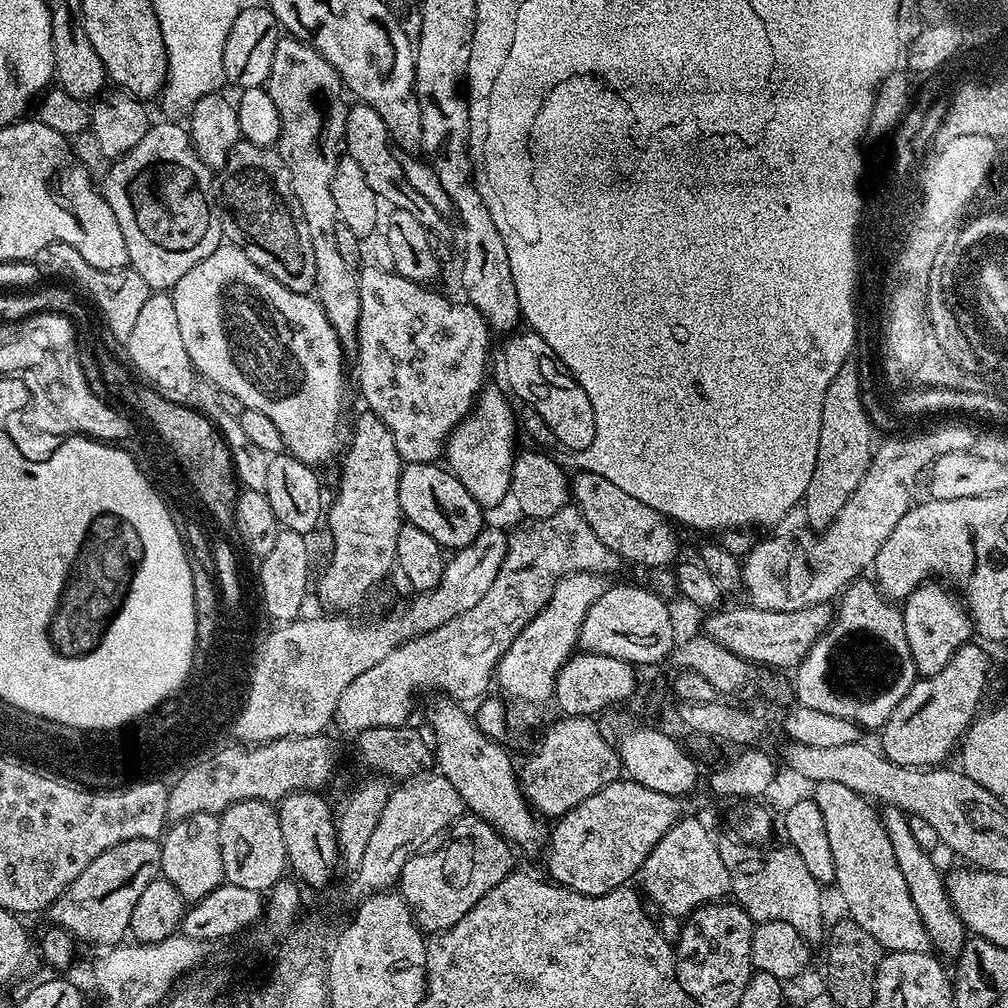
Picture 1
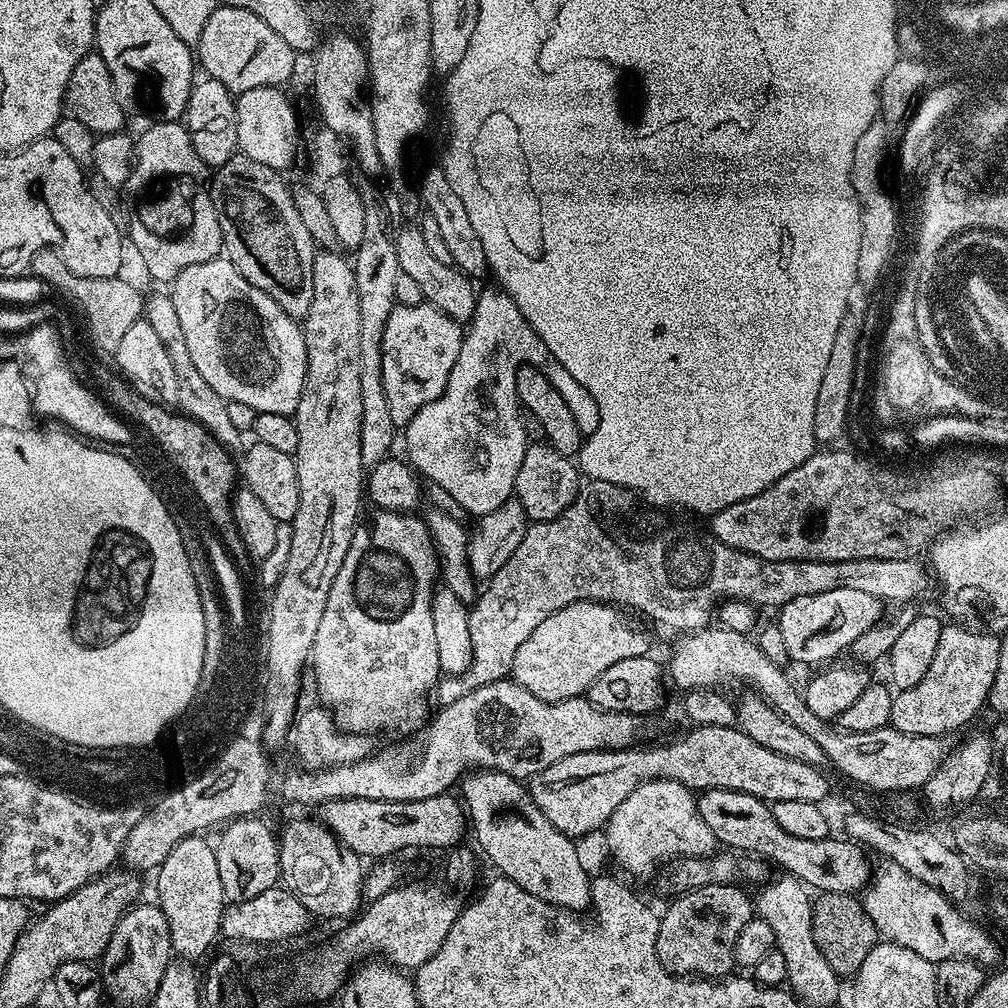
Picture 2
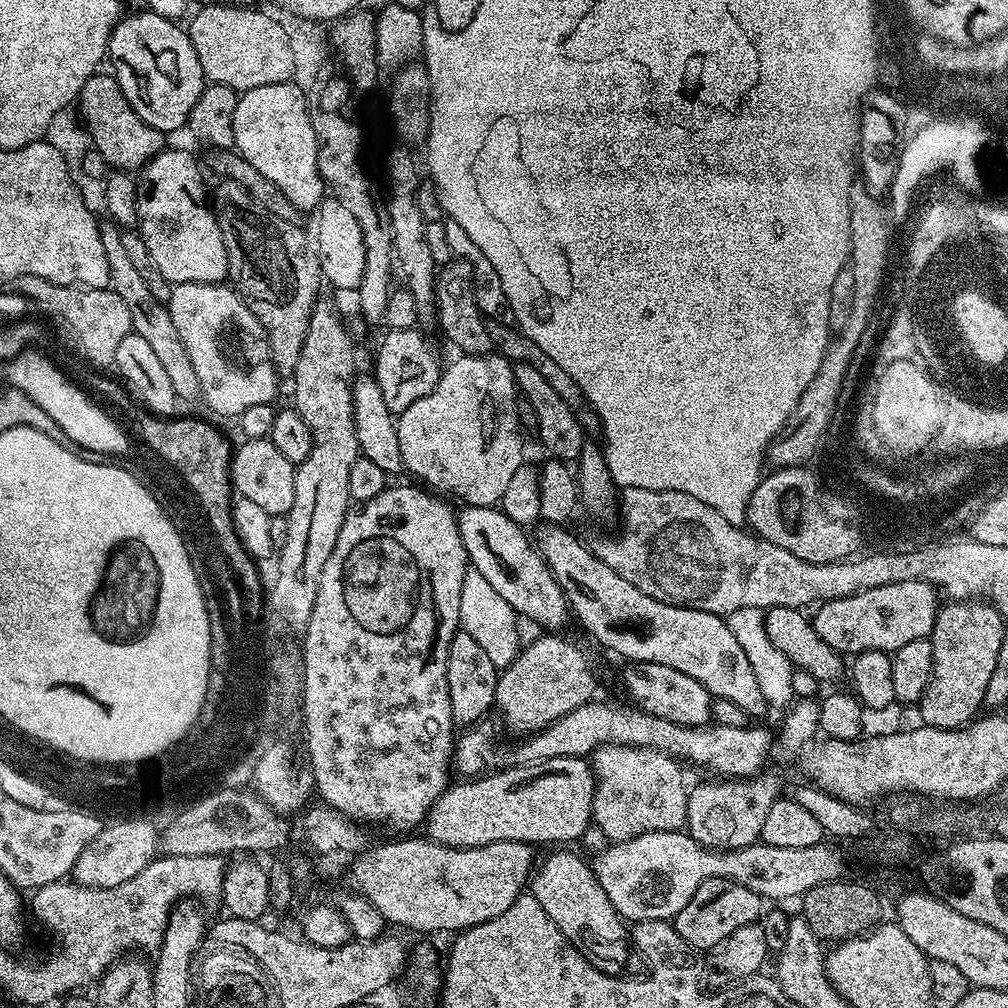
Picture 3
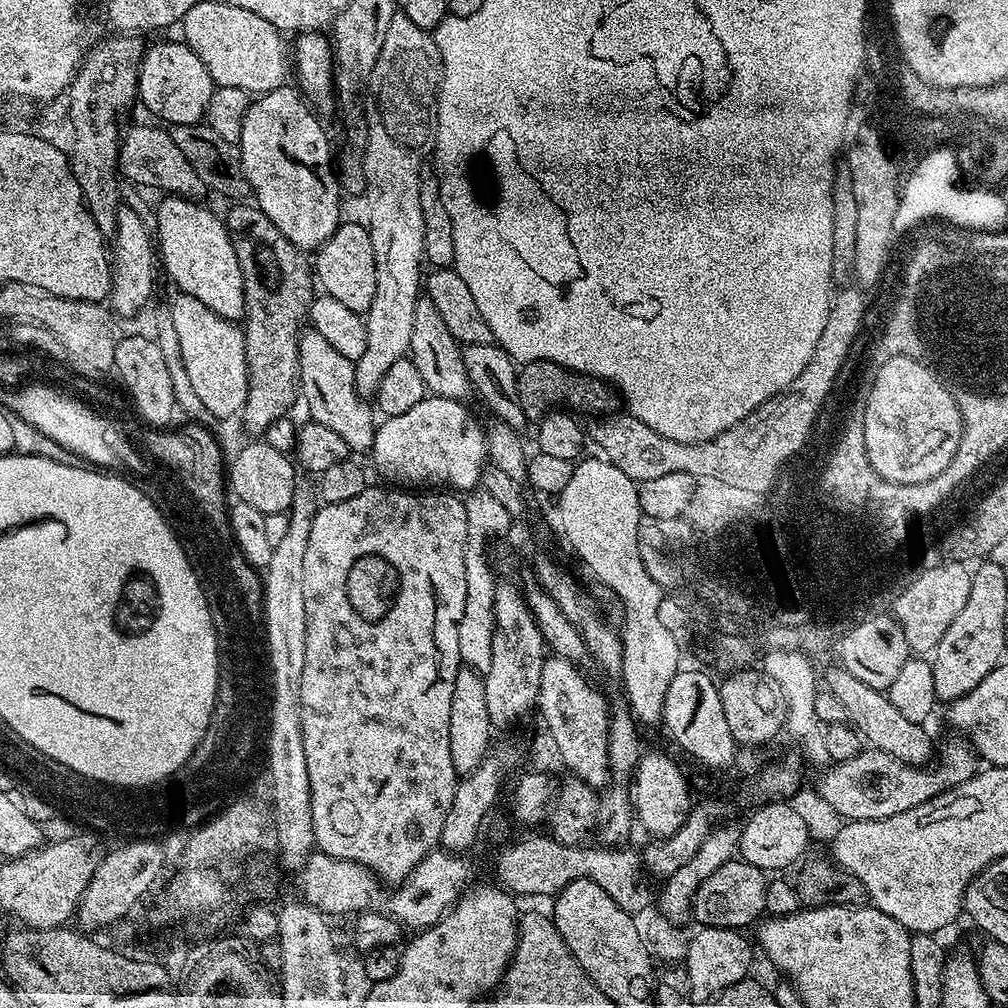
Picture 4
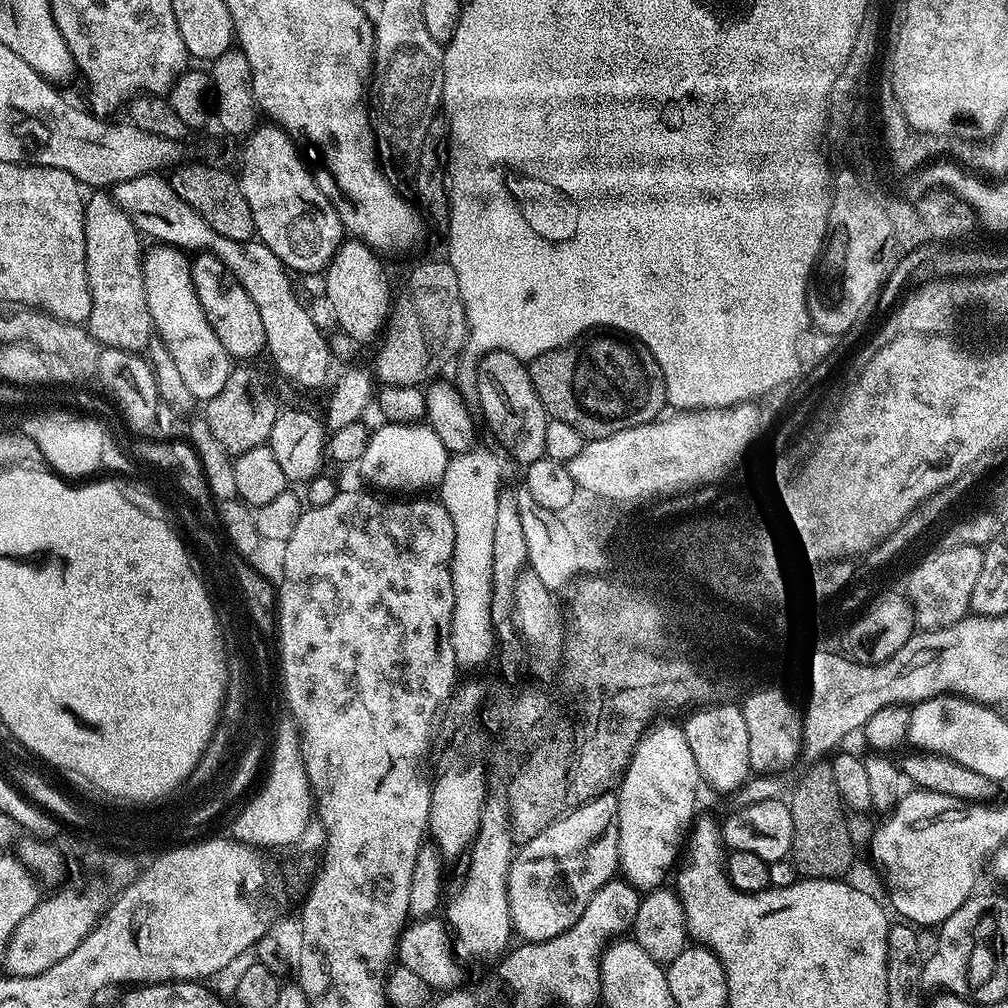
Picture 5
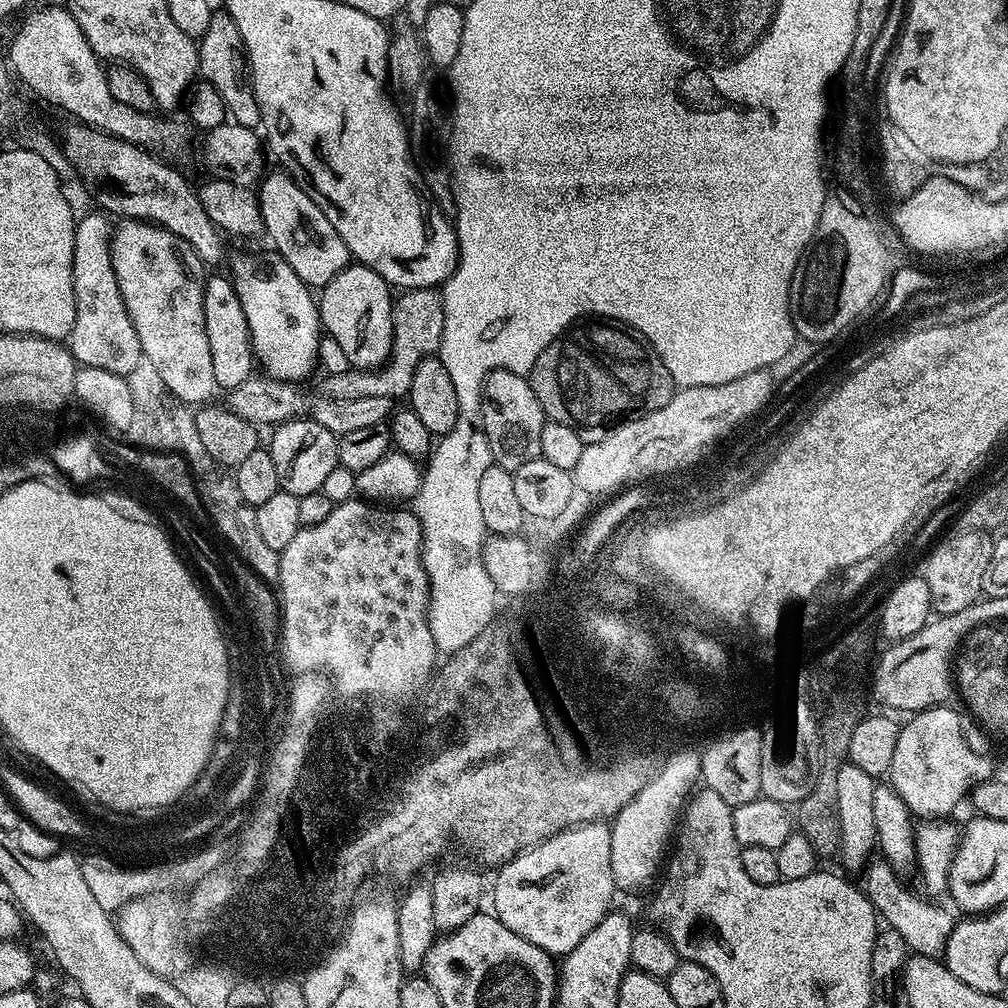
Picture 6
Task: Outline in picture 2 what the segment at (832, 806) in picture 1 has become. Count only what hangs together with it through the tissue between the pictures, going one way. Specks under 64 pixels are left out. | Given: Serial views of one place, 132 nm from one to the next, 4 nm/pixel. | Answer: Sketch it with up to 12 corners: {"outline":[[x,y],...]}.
{"outline":[[891,862],[862,899],[887,943],[934,965],[1001,963],[1000,944]]}

